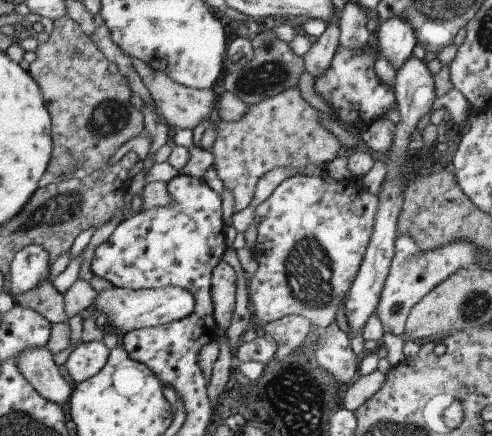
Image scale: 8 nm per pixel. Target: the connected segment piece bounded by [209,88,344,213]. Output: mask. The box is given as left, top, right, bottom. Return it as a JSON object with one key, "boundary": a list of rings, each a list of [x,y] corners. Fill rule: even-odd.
{"boundary":[[[295,89],[281,91],[272,98],[249,106],[247,113],[235,121],[221,121],[217,126],[217,137],[209,152],[213,154],[213,165],[217,176],[223,182],[223,186],[233,192],[233,213],[239,213],[248,207],[253,198],[257,180],[266,172],[277,166],[301,166],[304,164],[316,164],[325,174],[326,165],[337,154],[344,150],[337,139],[322,126],[324,118],[319,111],[314,110],[300,98],[300,92]]]}

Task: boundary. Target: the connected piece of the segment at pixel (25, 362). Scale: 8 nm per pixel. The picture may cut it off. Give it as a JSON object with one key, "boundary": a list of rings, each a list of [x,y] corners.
{"boundary":[[[46,346],[39,349],[26,347],[16,361],[19,372],[40,398],[59,407],[69,399],[71,386],[59,374]]]}

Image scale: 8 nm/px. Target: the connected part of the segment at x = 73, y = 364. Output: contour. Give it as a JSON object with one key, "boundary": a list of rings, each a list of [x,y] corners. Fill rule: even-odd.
{"boundary":[[[102,340],[97,342],[80,343],[71,352],[64,363],[71,380],[79,383],[88,380],[103,368],[110,350]]]}

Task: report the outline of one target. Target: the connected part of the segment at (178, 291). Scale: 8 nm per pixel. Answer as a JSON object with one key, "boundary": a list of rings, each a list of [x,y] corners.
{"boundary":[[[172,285],[138,290],[114,287],[109,291],[96,293],[96,298],[92,301],[94,306],[91,304],[89,309],[95,316],[102,314],[106,317],[105,330],[117,329],[123,335],[135,329],[161,326],[189,317],[195,302],[187,290]]]}

